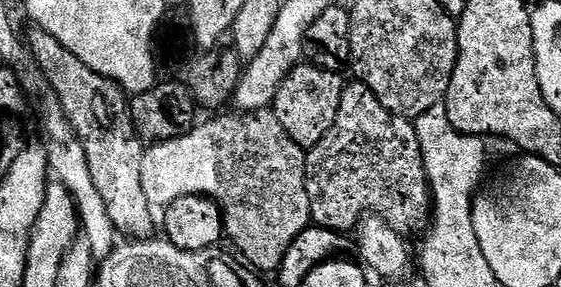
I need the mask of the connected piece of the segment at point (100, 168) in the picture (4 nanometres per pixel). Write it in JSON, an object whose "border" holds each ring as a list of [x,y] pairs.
{"border":[[[32,28],[26,34],[26,45],[34,61],[42,68],[46,80],[60,97],[74,132],[81,138],[95,187],[103,197],[114,228],[128,240],[151,239],[154,207],[146,200],[142,186],[142,160],[146,146],[132,123],[132,111],[125,91],[82,64],[82,60],[78,60],[74,52],[62,48],[62,44],[58,44],[50,32]]]}

